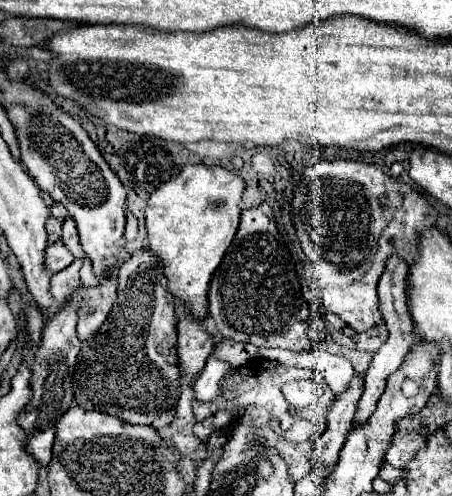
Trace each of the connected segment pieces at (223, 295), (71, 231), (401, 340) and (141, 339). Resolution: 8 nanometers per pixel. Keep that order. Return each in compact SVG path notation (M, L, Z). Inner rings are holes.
M262 203L260 207L248 209L242 213L238 233L226 251L226 257L222 265L216 269L210 291L208 291L208 303L210 303L210 317L216 319L220 335L242 341L242 343L252 343L256 347L282 347L298 353L310 353L316 349L316 341L310 341L306 335L308 327L308 301L304 299L300 291L300 283L296 277L294 261L290 257L288 247L284 245L272 207L268 203Z
M70 217L62 225L62 243L66 245L66 249L70 249L70 253L76 259L82 259L84 257L82 245L80 245L80 237L78 237L78 229L76 229L76 225L74 225L74 221Z
M390 257L388 265L386 265L386 271L384 271L384 275L382 275L382 279L378 283L378 295L380 295L380 301L382 301L380 303L382 319L388 325L390 337L382 345L382 349L378 349L378 353L374 355L374 359L372 359L368 371L366 371L364 393L362 393L360 401L358 401L358 411L354 415L352 429L354 429L354 425L362 425L362 421L366 421L366 417L370 417L370 413L376 409L378 399L384 393L388 375L394 373L400 367L400 363L404 361L404 357L408 355L408 351L410 351L410 347L414 343L414 337L412 337L412 319L410 319L410 313L408 313L408 305L406 305L406 277L408 277L408 267L406 267L404 259Z
M144 249L118 267L116 305L90 343L82 343L74 371L74 401L82 409L104 411L132 425L162 429L174 419L178 393L174 297L168 293L158 257Z

